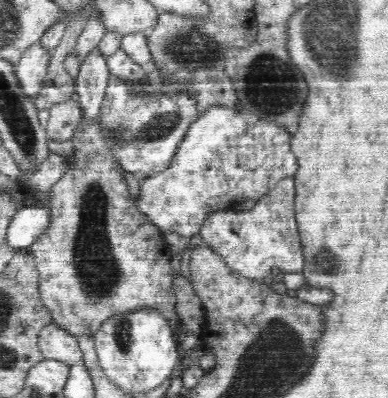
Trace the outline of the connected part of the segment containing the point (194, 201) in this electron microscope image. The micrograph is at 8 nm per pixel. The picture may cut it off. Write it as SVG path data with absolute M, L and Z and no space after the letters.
M214 105L200 114L190 125L186 136L178 144L178 150L168 168L141 180L134 204L162 234L174 232L190 241L200 232L206 216L216 211L228 210L234 204L248 199L257 200L273 190L279 180L294 177L298 170L297 156L291 148L290 133L274 121L255 117L246 109Z

